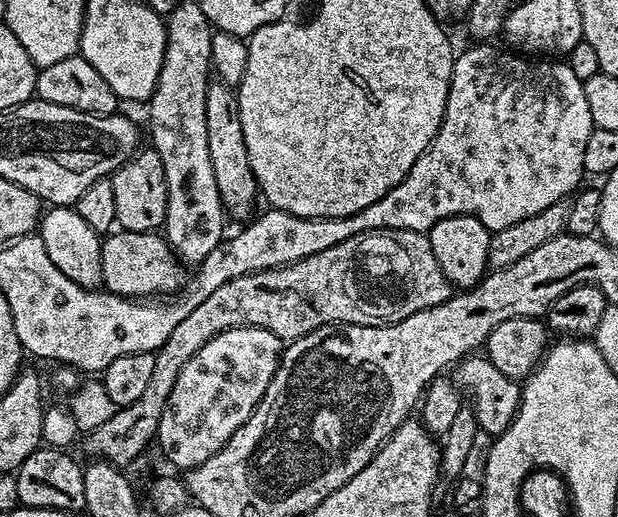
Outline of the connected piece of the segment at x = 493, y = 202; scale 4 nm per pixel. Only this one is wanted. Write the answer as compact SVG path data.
M475 43L472 49L456 56L445 115L431 146L419 156L417 163L413 163L409 175L400 185L377 199L377 203L369 203L365 211L357 211L348 217L298 217L280 209L264 208L264 213L260 212L253 219L256 221L251 222L236 237L228 236L220 245L213 247L202 266L192 272L195 273L192 277L190 274L184 280L181 292L172 299L138 301L115 293L88 291L62 274L48 257L51 277L43 277L43 285L39 285L39 281L31 285L31 277L27 277L27 273L19 273L19 277L23 277L23 285L19 285L19 289L23 289L23 297L27 297L23 305L31 305L31 309L27 309L27 313L31 313L31 317L27 317L27 337L23 337L23 333L18 335L24 350L30 356L32 354L43 359L53 359L60 364L71 364L85 373L101 373L121 355L158 353L165 339L173 335L173 327L177 327L181 319L201 307L201 303L205 303L205 299L209 299L217 287L233 279L241 279L241 275L279 269L282 265L309 259L309 255L337 247L337 243L345 243L345 239L356 237L358 233L385 229L427 233L441 219L457 215L475 217L492 231L513 227L513 223L521 223L521 219L529 219L529 215L537 215L537 211L545 211L545 207L553 207L553 203L570 198L580 188L579 180L585 177L585 147L593 128L589 102L583 90L584 78L580 75L578 77L569 66L562 65L559 62L562 60L532 59L506 48L498 49L491 44L495 43Z

